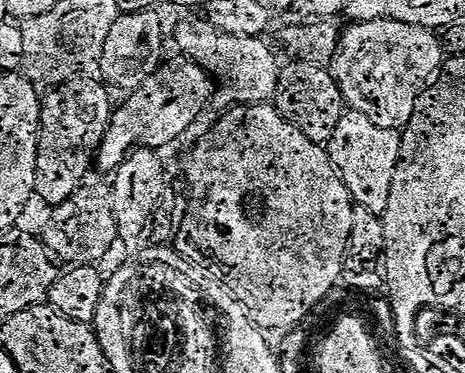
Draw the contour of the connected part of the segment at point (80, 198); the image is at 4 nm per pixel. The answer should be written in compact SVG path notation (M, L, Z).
M76 192L69 200L65 200L60 206L54 207L50 211L51 219L47 222L47 227L41 233L41 241L48 251L60 263L66 264L68 267L72 266L94 266L102 263L102 258L110 252L114 246L117 246L117 239L119 237L119 226L115 222L115 213L111 207L110 197L103 194L83 194L84 192Z

